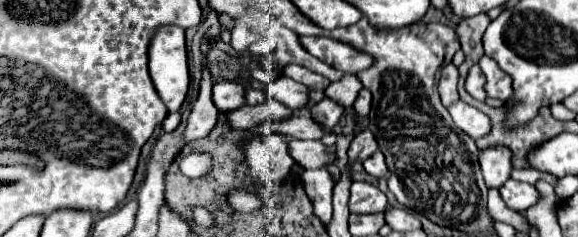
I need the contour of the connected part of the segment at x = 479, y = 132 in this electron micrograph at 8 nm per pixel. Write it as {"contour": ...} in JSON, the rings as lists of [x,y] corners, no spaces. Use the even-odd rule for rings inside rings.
{"contour":[[[463,100],[453,102],[447,110],[449,110],[453,122],[455,122],[465,134],[469,134],[469,136],[475,138],[475,140],[477,140],[479,136],[485,136],[485,134],[491,130],[489,118],[487,118],[483,112],[479,112],[477,108],[465,104]]]}

